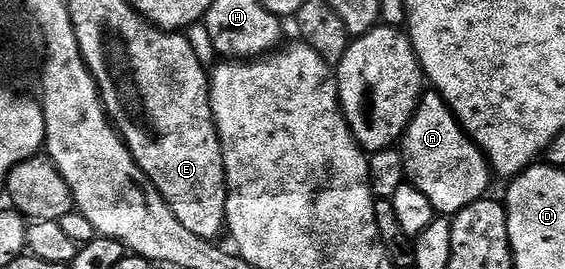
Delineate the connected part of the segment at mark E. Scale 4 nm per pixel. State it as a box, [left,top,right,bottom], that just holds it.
[131,31,227,242]

